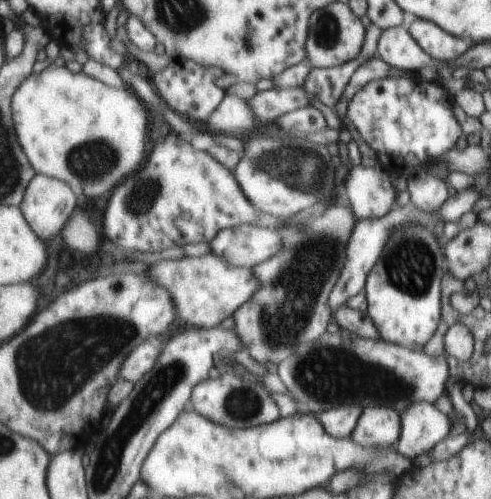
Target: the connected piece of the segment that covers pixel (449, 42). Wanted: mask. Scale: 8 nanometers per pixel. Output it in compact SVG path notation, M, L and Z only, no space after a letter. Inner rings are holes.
M420 18L413 20L408 30L418 45L436 61L452 61L473 44L469 37L461 39L453 36Z

